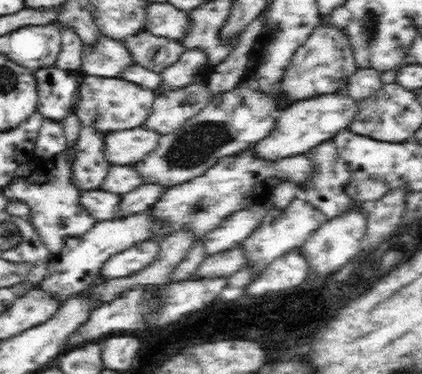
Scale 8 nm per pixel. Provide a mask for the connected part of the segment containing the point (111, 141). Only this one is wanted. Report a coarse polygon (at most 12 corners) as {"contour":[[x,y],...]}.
{"contour":[[144,127],[106,133],[106,159],[134,165],[162,138]]}

